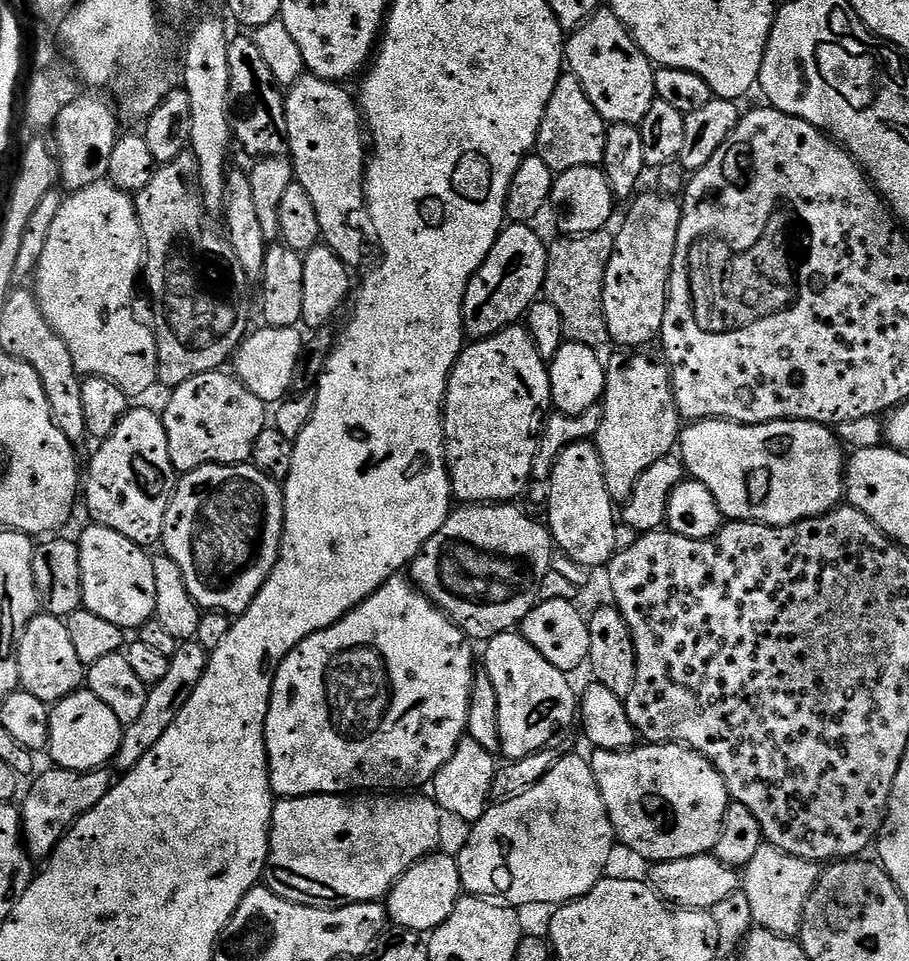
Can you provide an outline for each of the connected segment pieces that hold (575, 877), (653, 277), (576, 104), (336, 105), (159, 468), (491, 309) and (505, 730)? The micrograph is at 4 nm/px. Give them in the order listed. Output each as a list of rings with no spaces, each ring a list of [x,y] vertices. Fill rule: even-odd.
[[[577,754],[563,755],[545,778],[509,802],[493,803],[473,828],[461,852],[457,853],[461,889],[469,895],[497,896],[511,907],[526,904],[567,904],[585,896],[603,879],[610,852],[616,843],[609,812],[602,802],[591,763]]]
[[[659,190],[651,191],[641,191],[627,205],[628,213],[620,224],[620,232],[615,233],[614,254],[610,254],[610,266],[606,266],[602,286],[608,339],[620,350],[644,350],[649,347],[647,344],[655,345],[660,338],[662,318],[666,318],[668,283],[682,204]]]
[[[564,74],[558,86],[554,86],[554,94],[550,94],[534,152],[542,162],[546,162],[553,174],[574,170],[578,166],[595,168],[603,165],[607,133],[606,121],[598,114],[598,110],[594,110],[590,98],[586,98],[582,82],[578,82],[576,76]]]
[[[305,74],[300,77],[300,81],[297,84],[291,85],[287,89],[285,98],[284,98],[284,105],[286,106],[286,122],[288,123],[288,151],[290,153],[290,159],[292,161],[292,170],[294,173],[294,180],[295,183],[300,184],[302,186],[302,190],[306,190],[306,194],[310,194],[310,199],[314,201],[314,211],[318,213],[318,226],[320,227],[320,234],[323,240],[323,243],[327,244],[330,250],[334,250],[334,254],[338,254],[338,258],[342,258],[342,262],[349,266],[355,266],[356,263],[359,262],[360,259],[364,256],[364,228],[366,232],[366,225],[369,223],[368,219],[368,201],[364,198],[364,170],[366,167],[366,136],[365,133],[362,131],[362,113],[358,107],[357,101],[354,99],[353,93],[352,96],[350,93],[347,92],[347,87],[341,86],[339,83],[330,81],[330,80],[323,80],[322,78],[318,78],[317,76],[313,76],[311,74]]]
[[[129,407],[128,413],[124,415],[118,422],[118,426],[106,439],[99,441],[96,453],[92,456],[92,461],[86,464],[86,483],[82,488],[82,504],[88,507],[88,512],[92,515],[91,519],[95,523],[106,526],[110,530],[118,530],[118,534],[123,534],[126,538],[130,538],[130,542],[141,546],[149,546],[148,544],[159,545],[164,534],[164,523],[166,522],[166,510],[172,501],[172,492],[176,488],[178,473],[175,466],[170,462],[170,446],[166,442],[166,430],[164,429],[164,421],[159,411],[151,412],[148,408]]]
[[[509,223],[494,242],[490,254],[482,262],[482,266],[472,276],[464,299],[464,330],[469,337],[483,338],[492,336],[504,328],[513,327],[516,320],[525,315],[528,307],[543,293],[546,266],[548,265],[549,245],[535,232],[535,227],[527,224]]]
[[[516,630],[503,632],[487,641],[483,648],[482,668],[488,673],[490,682],[494,682],[494,694],[498,694],[498,734],[500,752],[505,756],[503,758],[505,761],[521,760],[530,754],[542,751],[555,741],[552,739],[563,728],[577,723],[578,692],[577,689],[572,689],[572,684],[568,681],[571,679],[562,670],[550,666],[550,662],[546,662],[546,658],[542,658],[542,654],[538,654],[538,650],[530,646],[530,642],[523,634]]]

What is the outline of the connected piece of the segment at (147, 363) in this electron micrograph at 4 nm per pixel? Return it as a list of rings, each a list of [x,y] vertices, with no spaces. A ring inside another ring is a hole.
[[[100,180],[94,186],[86,186],[82,190],[65,195],[62,202],[62,210],[54,217],[50,225],[50,234],[46,237],[46,247],[42,249],[42,262],[38,262],[34,277],[34,291],[38,302],[42,306],[42,314],[46,314],[46,322],[66,342],[66,350],[70,350],[70,358],[74,358],[74,366],[81,377],[97,376],[114,382],[130,398],[144,396],[152,387],[158,384],[158,350],[156,349],[156,334],[151,327],[148,328],[136,317],[132,309],[132,295],[136,292],[136,279],[141,279],[142,269],[146,264],[146,253],[144,251],[144,235],[138,222],[135,199],[129,193],[118,190],[108,180]]]

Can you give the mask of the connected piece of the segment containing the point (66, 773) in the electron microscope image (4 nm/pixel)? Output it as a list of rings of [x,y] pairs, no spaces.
[[[48,766],[44,773],[41,771],[31,781],[32,789],[29,790],[28,797],[20,808],[24,847],[28,849],[29,856],[33,858],[51,856],[52,851],[60,845],[62,837],[76,823],[76,819],[94,806],[98,806],[102,798],[106,798],[114,783],[113,773],[108,771],[107,767],[93,768],[91,772],[75,772],[69,768]]]

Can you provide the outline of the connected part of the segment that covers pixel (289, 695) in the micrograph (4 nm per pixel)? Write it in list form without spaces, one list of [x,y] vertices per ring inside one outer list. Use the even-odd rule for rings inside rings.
[[[397,574],[391,576],[373,596],[366,597],[353,612],[348,612],[337,624],[332,624],[326,630],[318,630],[314,634],[307,636],[305,640],[299,644],[290,655],[283,660],[278,666],[276,677],[272,683],[272,697],[268,703],[268,713],[266,714],[266,726],[264,727],[264,741],[266,742],[266,750],[268,751],[268,769],[270,770],[270,782],[272,783],[273,793],[277,797],[287,798],[289,796],[315,796],[323,794],[326,796],[334,796],[337,794],[356,794],[361,790],[420,790],[423,786],[431,785],[434,777],[438,774],[438,770],[442,770],[442,766],[446,766],[446,762],[450,762],[450,754],[454,754],[454,750],[458,746],[460,740],[465,739],[468,731],[468,715],[470,714],[470,694],[472,693],[472,677],[476,674],[478,668],[478,660],[472,657],[473,641],[465,636],[463,630],[453,622],[445,612],[441,612],[427,596],[423,595],[419,588],[412,583],[407,575]]]

